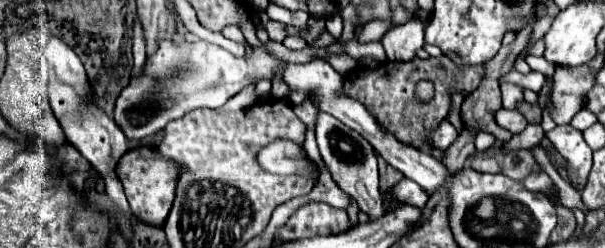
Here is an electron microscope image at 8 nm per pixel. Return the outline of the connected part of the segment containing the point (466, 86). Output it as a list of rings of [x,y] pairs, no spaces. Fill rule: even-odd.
[[[447,55],[429,57],[429,59],[411,59],[411,61],[383,61],[377,67],[357,65],[351,73],[343,79],[343,91],[347,97],[361,101],[365,109],[377,119],[383,131],[391,133],[397,141],[411,145],[415,149],[429,151],[435,159],[443,159],[445,151],[437,149],[431,141],[431,131],[437,129],[441,119],[445,119],[447,111],[451,109],[451,93],[449,89],[473,91],[479,87],[483,77],[483,65],[457,65]],[[421,79],[429,79],[435,83],[435,97],[429,103],[419,103],[415,99],[415,85]]]

